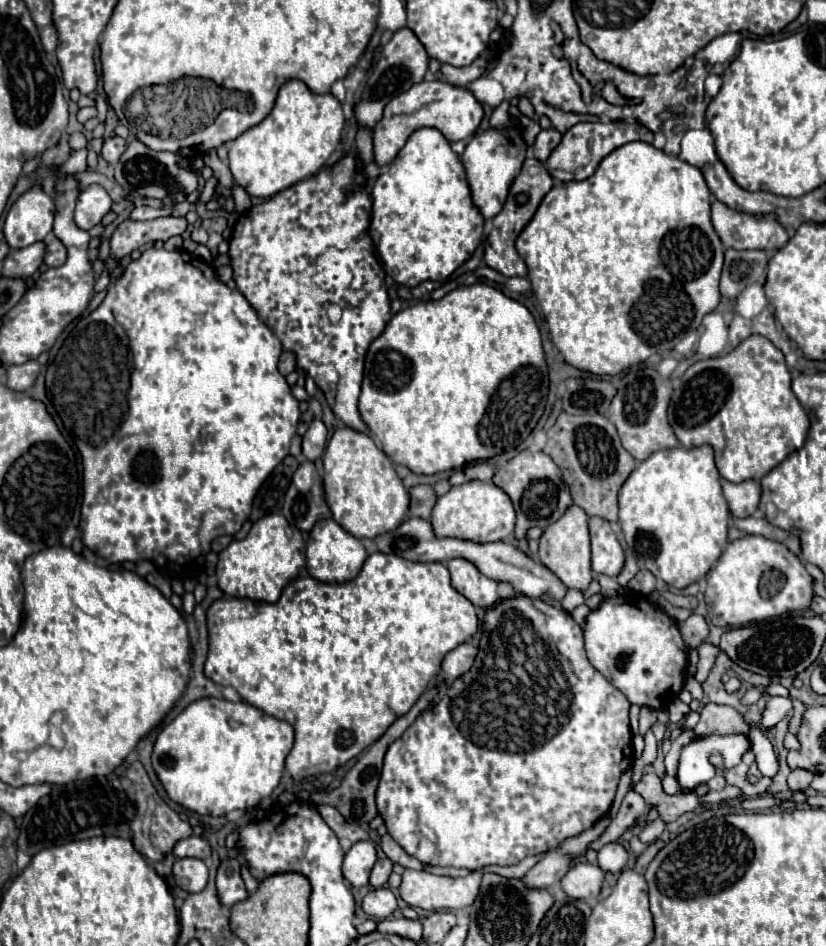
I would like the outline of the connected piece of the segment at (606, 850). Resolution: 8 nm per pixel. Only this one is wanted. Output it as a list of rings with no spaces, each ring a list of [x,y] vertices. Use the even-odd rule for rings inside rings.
[[[608,843],[598,851],[598,865],[604,871],[622,871],[624,865],[628,863],[628,851],[620,843]]]

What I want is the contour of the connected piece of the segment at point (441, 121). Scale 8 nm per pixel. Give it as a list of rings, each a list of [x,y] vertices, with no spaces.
[[[422,81],[418,85],[412,85],[408,91],[400,93],[386,105],[382,119],[372,129],[374,163],[378,167],[386,167],[404,147],[406,139],[420,127],[436,127],[450,143],[470,139],[480,127],[482,115],[482,105],[468,89],[454,87],[444,81]]]

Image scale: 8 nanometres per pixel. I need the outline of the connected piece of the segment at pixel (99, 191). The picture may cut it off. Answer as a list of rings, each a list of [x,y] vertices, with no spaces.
[[[90,185],[82,189],[76,203],[76,213],[74,213],[76,225],[84,231],[90,231],[94,225],[98,225],[104,219],[106,213],[110,213],[110,205],[112,201],[102,187]]]

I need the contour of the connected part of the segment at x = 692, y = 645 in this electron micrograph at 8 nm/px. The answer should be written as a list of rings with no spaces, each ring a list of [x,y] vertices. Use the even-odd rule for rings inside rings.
[[[690,615],[686,621],[678,623],[678,629],[688,649],[696,649],[708,635],[708,623],[700,615]]]

